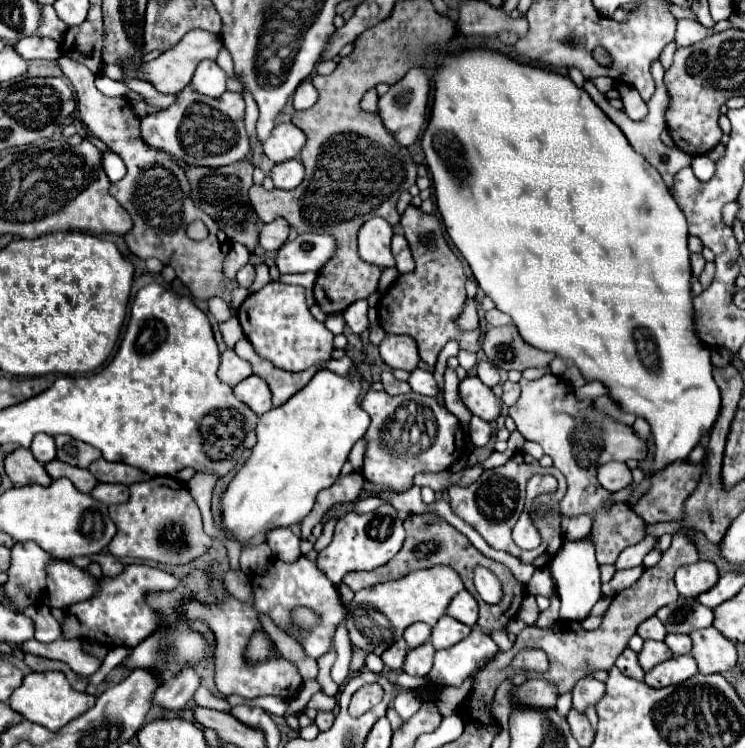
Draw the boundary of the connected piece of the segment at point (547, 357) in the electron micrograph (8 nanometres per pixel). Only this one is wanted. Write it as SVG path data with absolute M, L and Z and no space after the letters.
M514 324L488 328L482 342L482 350L496 368L502 368L506 372L510 370L522 372L534 366L548 366L556 358L556 354L542 352L524 342Z

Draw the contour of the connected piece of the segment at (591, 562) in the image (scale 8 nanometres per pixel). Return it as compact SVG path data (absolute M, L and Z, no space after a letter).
M590 536L582 540L564 540L564 546L560 546L560 554L550 562L550 572L554 578L556 594L560 598L560 618L562 620L576 620L582 622L592 606L602 598L600 590L600 572L598 562L594 558L594 542Z

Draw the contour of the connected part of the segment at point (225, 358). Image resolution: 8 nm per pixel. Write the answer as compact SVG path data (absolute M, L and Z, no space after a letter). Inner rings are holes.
M224 350L220 356L220 368L218 368L218 378L230 386L236 386L244 378L252 374L250 362L242 360L234 350Z

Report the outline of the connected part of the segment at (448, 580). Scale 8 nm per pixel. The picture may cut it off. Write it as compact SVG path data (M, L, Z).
M434 566L428 570L416 570L408 576L392 582L384 582L372 588L364 588L354 594L352 602L346 606L346 628L352 642L352 662L350 674L364 670L366 654L380 656L392 642L400 640L404 630L414 622L426 622L434 626L444 614L450 600L464 590L464 584L456 570L448 566Z

